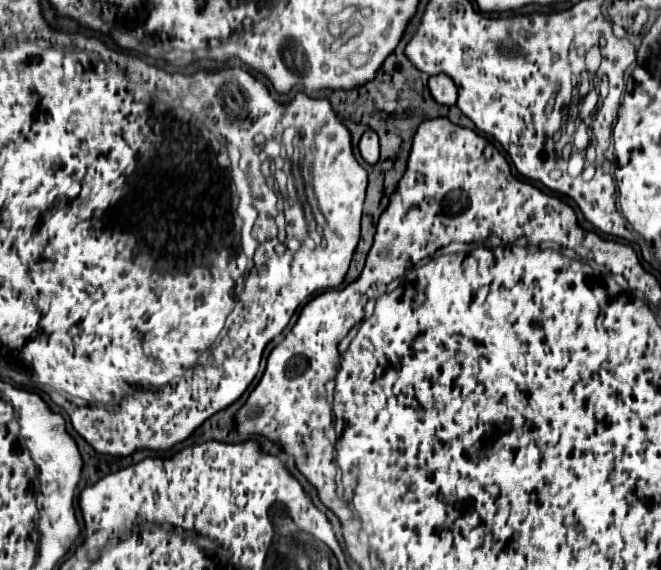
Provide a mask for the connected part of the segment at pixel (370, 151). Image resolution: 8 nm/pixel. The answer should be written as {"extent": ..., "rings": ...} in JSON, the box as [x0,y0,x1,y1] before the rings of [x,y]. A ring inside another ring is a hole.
{"extent":[358,129,380,165],"rings":[[[368,129],[362,137],[360,137],[360,143],[358,143],[358,149],[360,149],[360,155],[366,163],[374,165],[378,161],[378,153],[380,153],[380,145],[378,145],[378,135],[376,131]]]}

